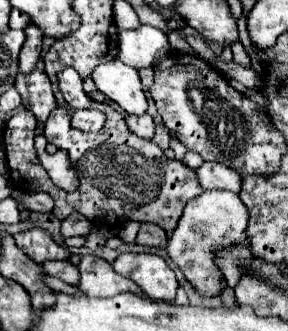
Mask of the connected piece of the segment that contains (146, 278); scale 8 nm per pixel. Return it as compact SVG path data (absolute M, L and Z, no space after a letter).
M121 254L113 262L113 270L125 278L131 278L149 298L173 302L177 294L175 272L161 256L155 254Z

